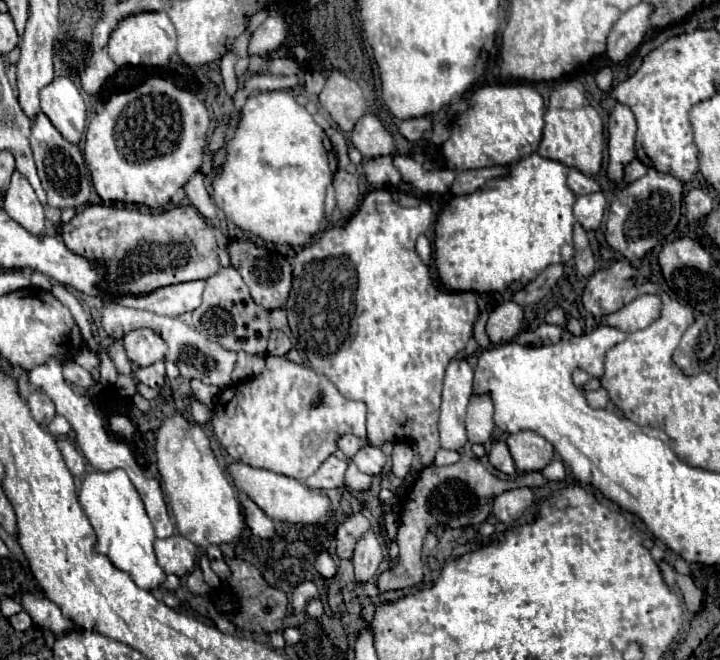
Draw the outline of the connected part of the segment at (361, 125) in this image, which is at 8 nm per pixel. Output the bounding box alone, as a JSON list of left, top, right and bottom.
[350,114,392,158]

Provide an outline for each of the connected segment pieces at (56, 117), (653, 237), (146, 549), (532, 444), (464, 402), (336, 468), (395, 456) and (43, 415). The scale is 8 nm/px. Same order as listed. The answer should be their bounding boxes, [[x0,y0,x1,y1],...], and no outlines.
[[40,78,86,144],[606,168,684,264],[78,470,166,590],[506,430,554,472],[440,358,474,452],[304,454,346,490],[392,442,415,479],[28,392,56,426]]

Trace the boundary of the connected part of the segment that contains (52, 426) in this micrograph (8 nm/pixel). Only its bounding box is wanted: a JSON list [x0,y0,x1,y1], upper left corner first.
[48,416,72,436]

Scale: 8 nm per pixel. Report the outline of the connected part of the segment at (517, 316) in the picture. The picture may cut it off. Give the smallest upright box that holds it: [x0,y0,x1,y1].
[486,302,524,346]

